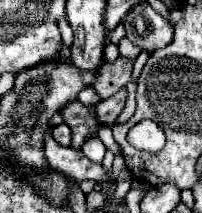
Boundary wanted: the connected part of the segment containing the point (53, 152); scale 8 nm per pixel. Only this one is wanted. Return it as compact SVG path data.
M45 134L45 158L55 172L61 172L71 180L93 180L99 184L109 180L109 174L101 164L91 162L79 150L57 144L51 134Z

